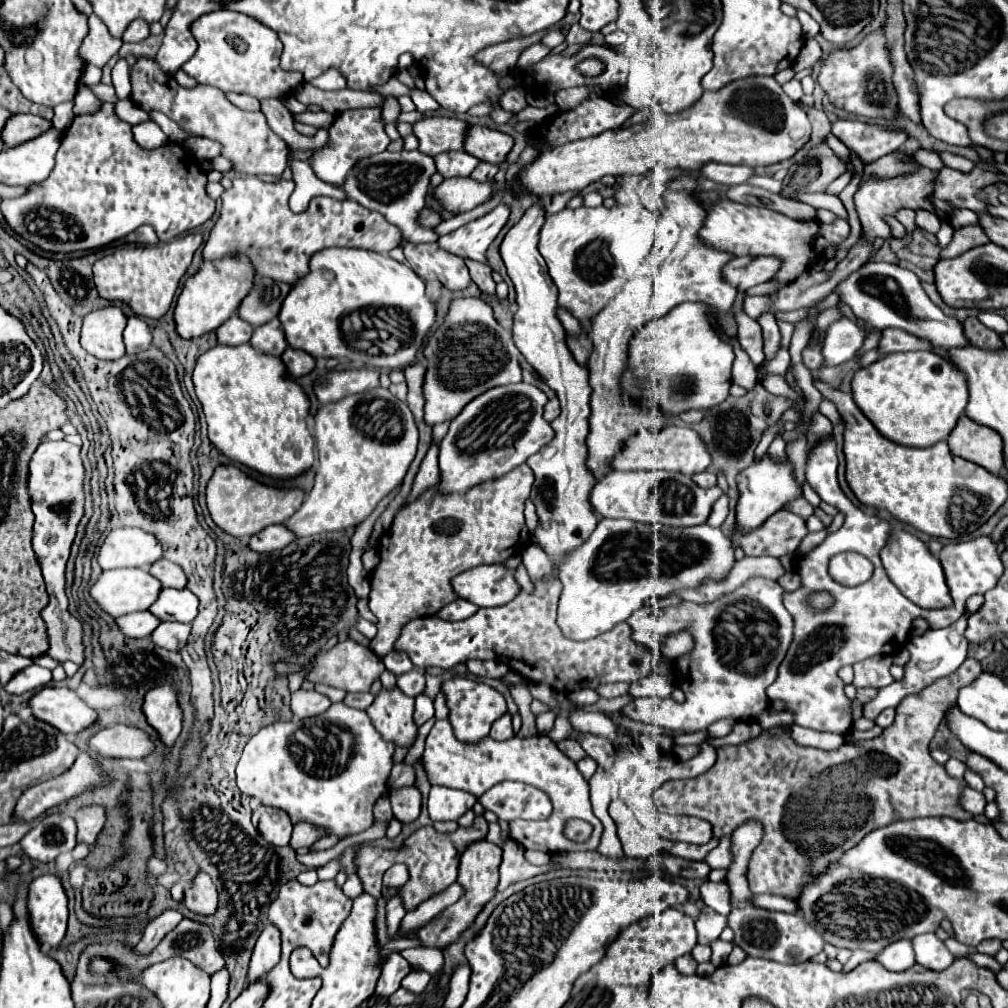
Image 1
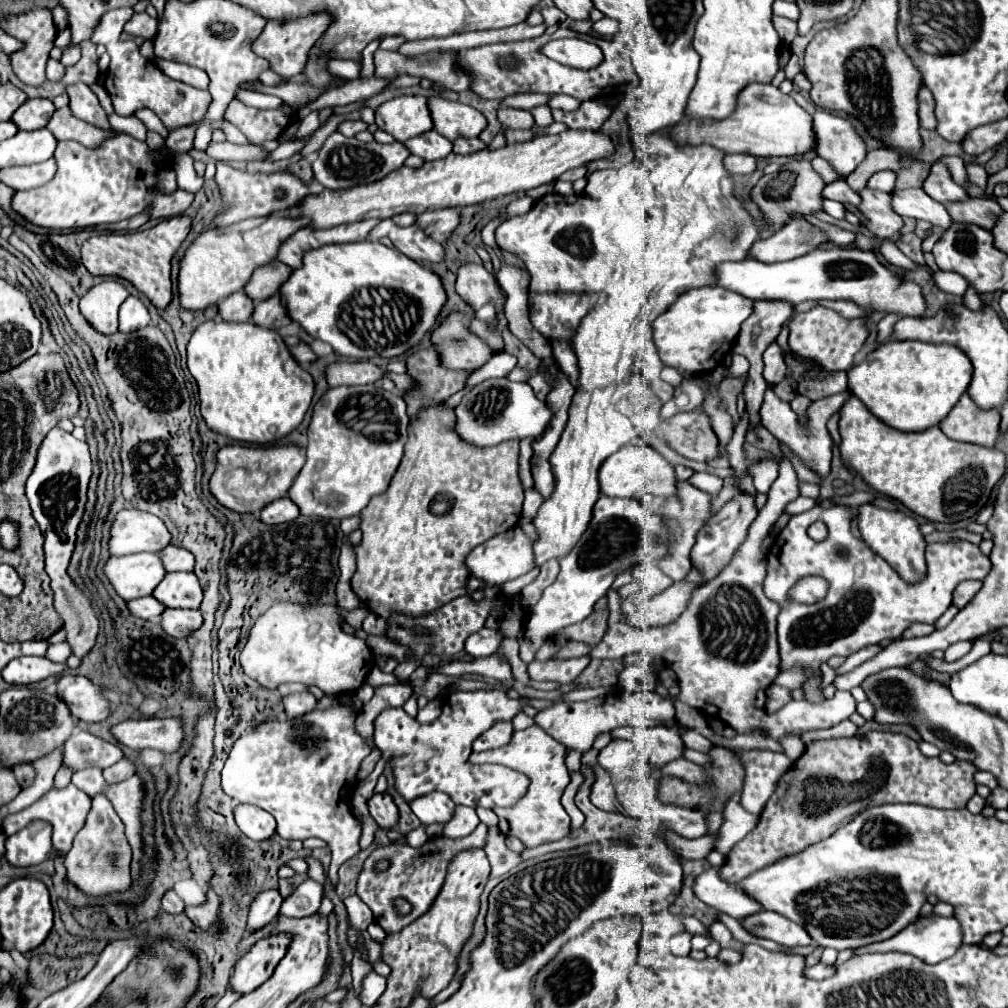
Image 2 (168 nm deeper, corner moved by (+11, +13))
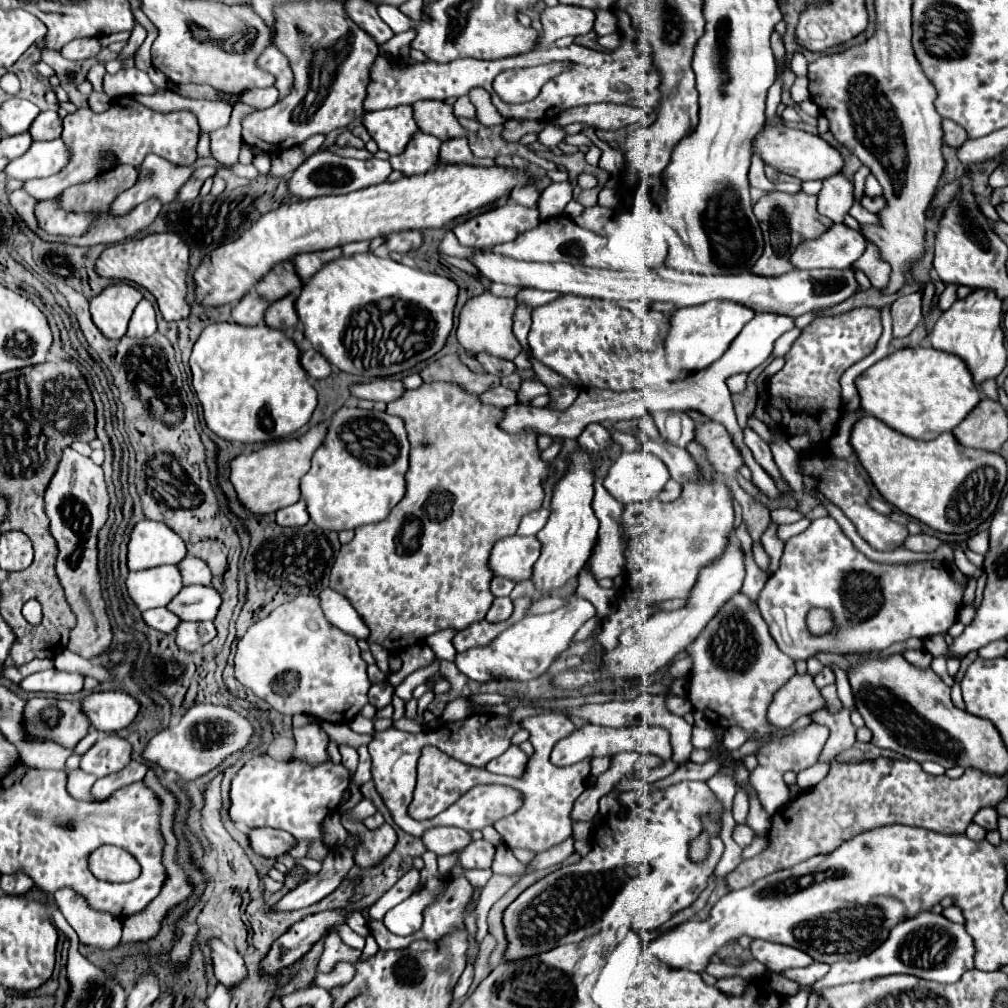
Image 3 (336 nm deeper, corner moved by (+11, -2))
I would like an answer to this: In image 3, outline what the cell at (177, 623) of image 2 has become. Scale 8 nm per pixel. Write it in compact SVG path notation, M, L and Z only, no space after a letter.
M203 621L203 623L179 623L175 629L175 643L183 651L199 651L205 647L213 637L215 637L215 625L213 621Z

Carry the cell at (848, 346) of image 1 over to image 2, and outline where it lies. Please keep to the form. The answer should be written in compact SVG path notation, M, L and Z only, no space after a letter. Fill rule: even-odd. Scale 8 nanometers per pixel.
M813 250L797 260L771 264L763 264L755 258L723 262L719 268L715 268L715 284L739 292L751 300L781 300L789 304L799 304L805 300L853 300L859 306L865 306L867 314L873 310L883 310L919 318L925 312L925 300L917 284L899 280L883 264L879 264L873 252L861 250ZM881 304L887 304L887 308Z

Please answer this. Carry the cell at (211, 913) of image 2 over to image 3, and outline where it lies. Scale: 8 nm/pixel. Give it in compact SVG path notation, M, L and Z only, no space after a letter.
M209 939L207 943L211 947L211 963L219 983L237 987L237 983L245 977L243 957L223 939Z

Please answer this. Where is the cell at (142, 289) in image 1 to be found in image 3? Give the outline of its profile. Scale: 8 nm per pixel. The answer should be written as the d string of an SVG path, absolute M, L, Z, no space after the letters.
M159 233L107 247L95 261L95 271L99 277L105 279L131 281L145 287L157 299L159 311L165 321L181 321L189 315L189 305L185 303L187 263L189 263L187 243L175 233Z

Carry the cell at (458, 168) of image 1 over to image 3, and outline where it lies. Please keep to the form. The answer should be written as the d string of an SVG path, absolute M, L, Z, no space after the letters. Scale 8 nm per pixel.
M419 131L415 139L411 139L411 143L407 145L407 151L403 151L397 157L391 157L389 163L393 165L393 169L403 171L405 175L421 175L441 165L439 149L441 149L439 139Z

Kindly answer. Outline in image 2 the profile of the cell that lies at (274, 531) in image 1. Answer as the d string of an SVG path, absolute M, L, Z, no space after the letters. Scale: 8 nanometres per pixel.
M279 498L265 506L261 510L261 520L265 524L281 524L281 522L291 522L299 516L299 506L289 500L289 498Z

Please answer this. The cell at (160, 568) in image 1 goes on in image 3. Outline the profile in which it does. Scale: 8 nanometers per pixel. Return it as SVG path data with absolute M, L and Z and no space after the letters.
M187 555L183 561L177 563L177 567L181 571L185 585L209 585L211 583L211 571L201 559Z

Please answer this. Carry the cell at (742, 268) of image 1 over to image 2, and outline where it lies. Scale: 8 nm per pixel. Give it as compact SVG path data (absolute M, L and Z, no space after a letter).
M795 218L785 224L775 236L767 240L757 240L751 246L751 256L761 262L779 262L805 256L807 252L819 248L827 242L821 228L809 224L805 218Z

